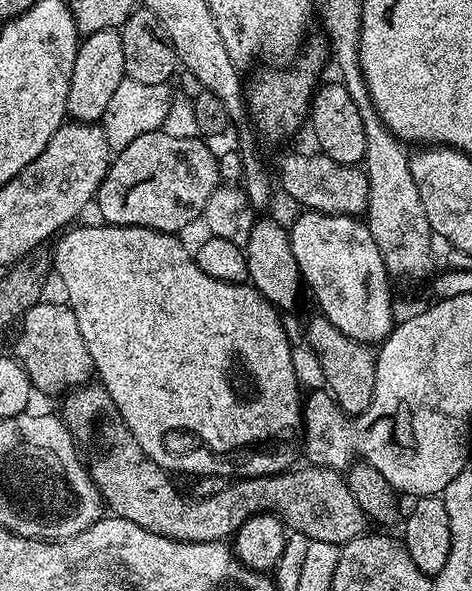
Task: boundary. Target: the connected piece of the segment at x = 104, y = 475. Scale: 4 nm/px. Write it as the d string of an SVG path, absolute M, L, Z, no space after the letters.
M89 381L82 387L73 387L63 396L64 411L62 418L64 424L70 429L76 446L80 448L86 460L88 472L100 490L100 498L104 500L107 510L115 518L134 521L134 525L142 525L142 529L153 531L164 537L178 539L183 543L205 543L206 541L224 541L235 536L236 530L245 523L251 515L275 513L279 515L280 522L289 532L304 534L308 540L314 542L332 542L343 545L354 537L365 534L366 516L364 510L358 505L354 493L350 493L347 478L331 467L318 467L315 465L297 466L279 475L253 475L240 477L229 482L214 497L202 497L189 501L180 496L178 488L172 484L173 476L164 471L146 453L142 453L142 445L134 441L134 433L122 421L110 393L98 381Z

